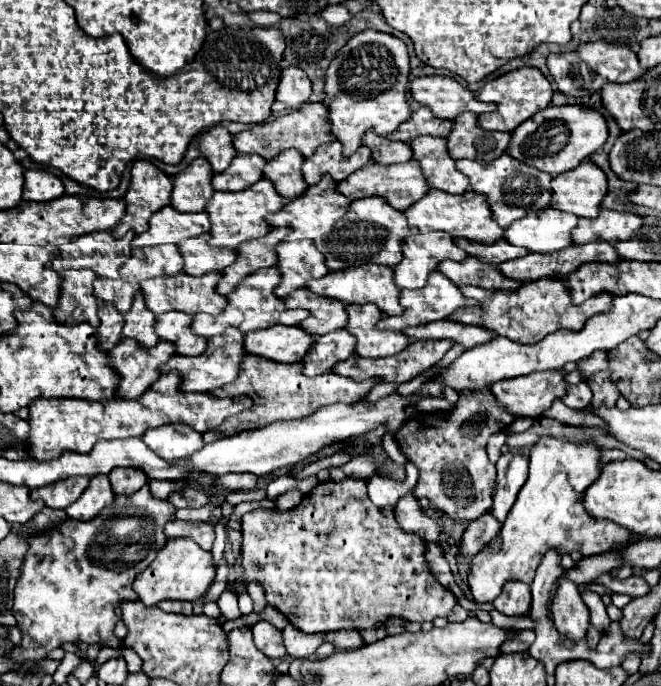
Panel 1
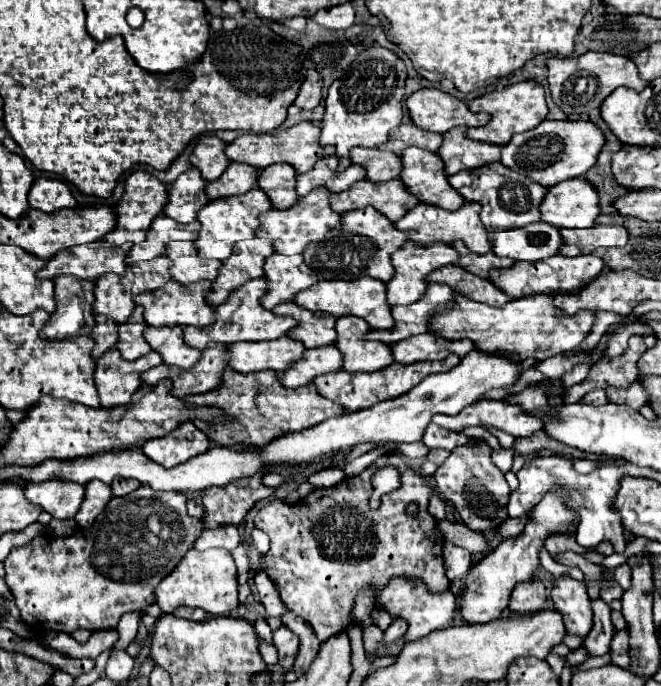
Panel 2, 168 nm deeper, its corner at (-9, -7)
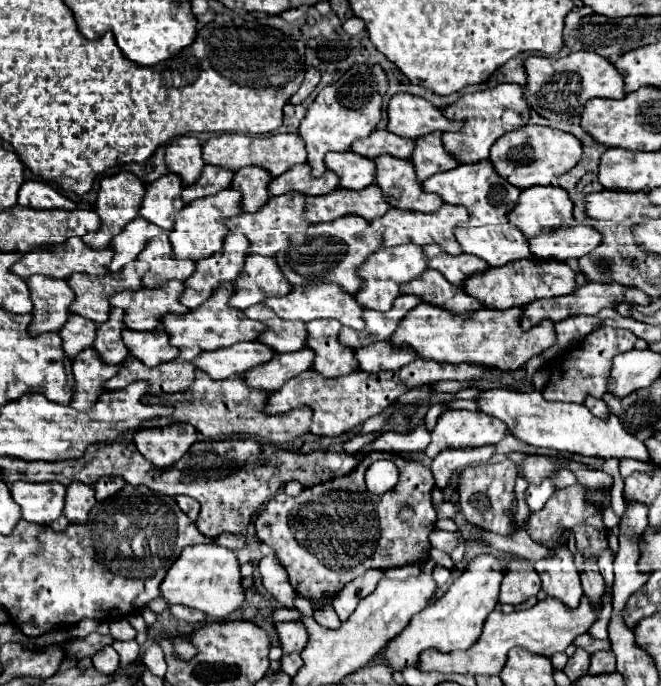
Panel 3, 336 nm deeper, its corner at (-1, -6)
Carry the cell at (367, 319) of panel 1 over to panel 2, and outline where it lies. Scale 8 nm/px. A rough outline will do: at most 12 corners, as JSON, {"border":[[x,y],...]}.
{"border":[[341,317],[343,369],[379,371],[393,363],[385,343],[367,341],[369,325]]}

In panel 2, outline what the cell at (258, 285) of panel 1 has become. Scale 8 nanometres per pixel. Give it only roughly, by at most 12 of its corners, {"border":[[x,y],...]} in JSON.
{"border":[[251,279],[215,307],[211,327],[183,327],[187,345],[265,341],[297,321],[263,309],[265,279]]}

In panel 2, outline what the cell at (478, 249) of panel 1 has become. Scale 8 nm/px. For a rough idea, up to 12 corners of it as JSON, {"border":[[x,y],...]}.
{"border":[[461,241],[451,243],[459,251],[459,267],[487,277],[489,269],[505,269],[515,261],[491,253],[475,255]]}

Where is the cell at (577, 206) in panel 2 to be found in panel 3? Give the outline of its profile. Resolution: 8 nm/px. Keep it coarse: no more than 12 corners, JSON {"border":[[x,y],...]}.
{"border":[[561,186],[521,192],[509,222],[533,238],[575,222]]}

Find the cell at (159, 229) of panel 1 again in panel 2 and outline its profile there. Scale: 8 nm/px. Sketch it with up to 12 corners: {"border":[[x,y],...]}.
{"border":[[159,215],[125,263],[155,259],[169,241],[195,241],[199,223]]}

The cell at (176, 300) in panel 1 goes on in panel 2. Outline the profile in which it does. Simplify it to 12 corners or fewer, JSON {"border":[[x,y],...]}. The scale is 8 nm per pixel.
{"border":[[167,281],[135,295],[151,327],[207,327],[211,283]]}

